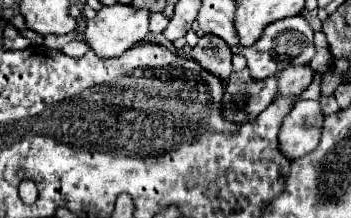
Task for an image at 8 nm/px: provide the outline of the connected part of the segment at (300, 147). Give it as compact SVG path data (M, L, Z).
M319 100L295 104L279 130L279 148L283 148L285 156L291 156L291 160L309 154L319 144L321 126L323 112L319 108Z

